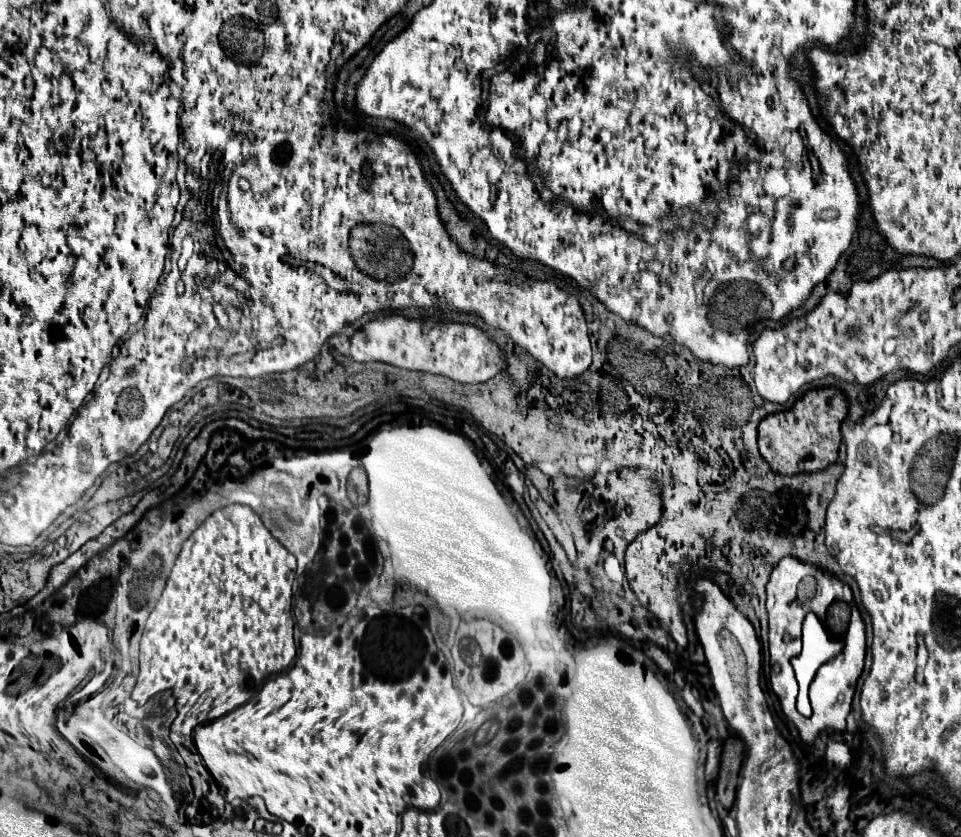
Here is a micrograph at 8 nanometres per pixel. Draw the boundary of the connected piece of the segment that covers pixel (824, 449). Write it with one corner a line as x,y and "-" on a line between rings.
827,386
809,390
801,400
793,404
791,410
769,414
759,424
761,454
779,474
791,476
799,472
825,470
837,460
837,450
841,444
841,424
845,422
847,414
847,398
839,388

